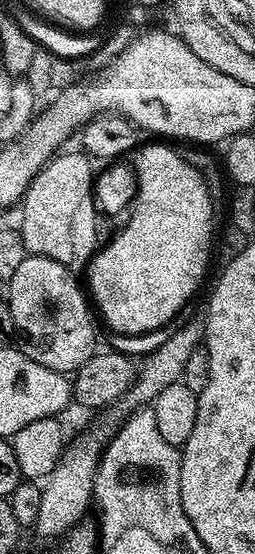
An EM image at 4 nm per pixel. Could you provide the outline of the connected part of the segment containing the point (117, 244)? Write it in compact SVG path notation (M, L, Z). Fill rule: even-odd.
M167 142L155 143L159 144L147 144L143 149L140 147L134 153L136 156L133 156L137 194L126 217L127 228L121 229L104 248L102 245L85 269L90 299L98 315L100 312L104 322L111 327L112 333L141 334L172 323L176 319L174 316L190 302L191 295L198 290L207 272L207 259L211 256L213 205L209 190L201 174L197 174L197 170L185 162L182 151L174 152L170 148L172 145Z

